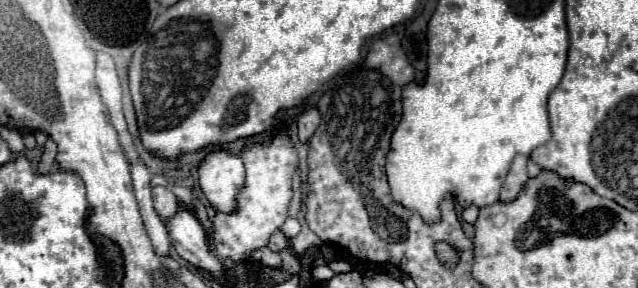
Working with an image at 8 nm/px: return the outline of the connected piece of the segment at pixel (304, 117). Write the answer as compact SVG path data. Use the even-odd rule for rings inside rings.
M315 107L305 109L305 113L301 113L301 115L299 115L299 119L297 119L297 127L299 127L299 141L301 141L301 143L307 143L307 141L313 137L313 133L315 133L317 125L319 125L319 111L317 111Z

